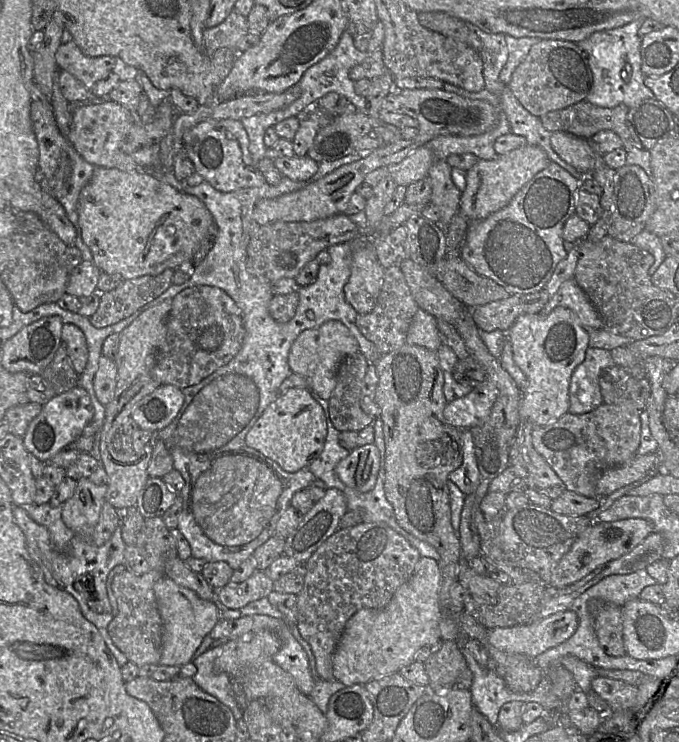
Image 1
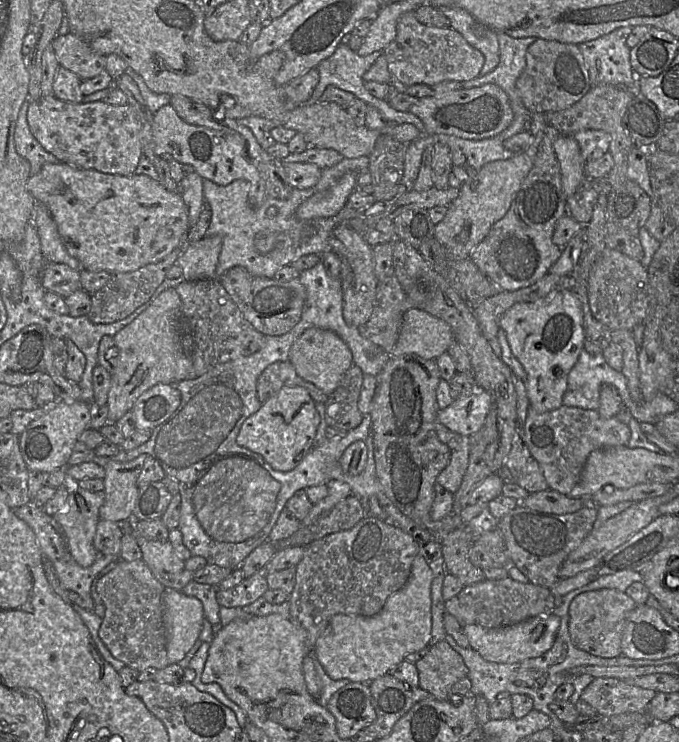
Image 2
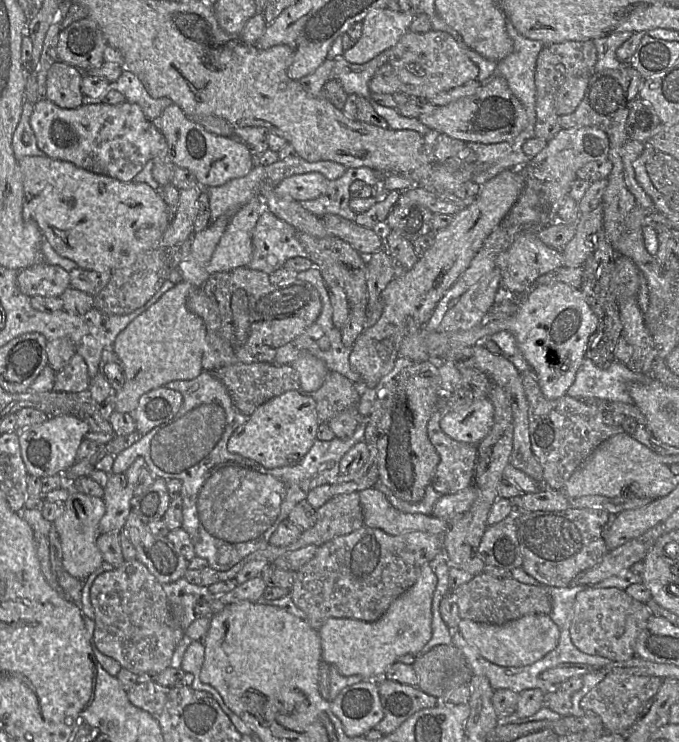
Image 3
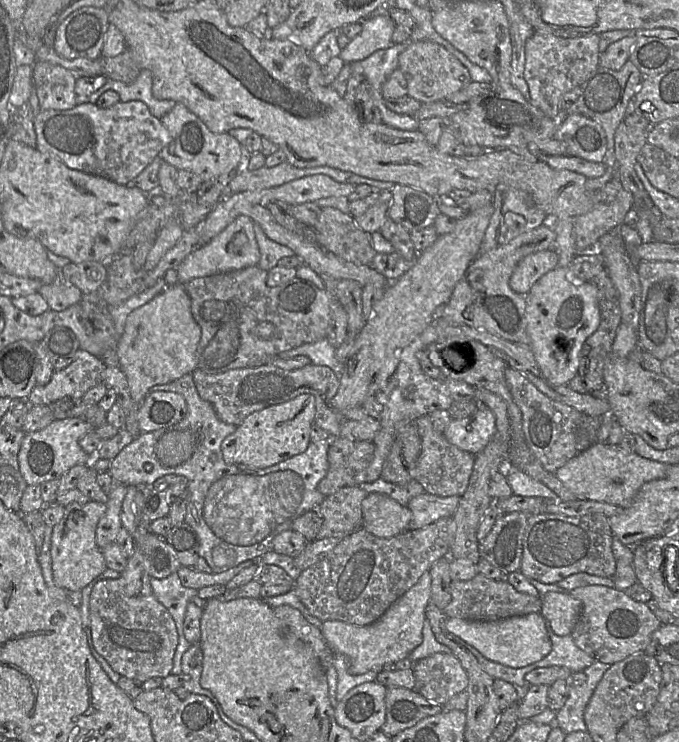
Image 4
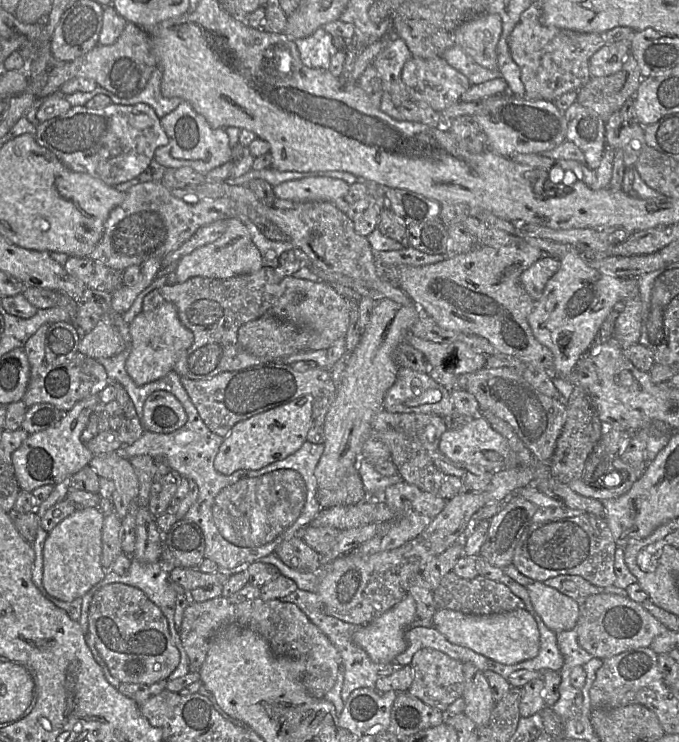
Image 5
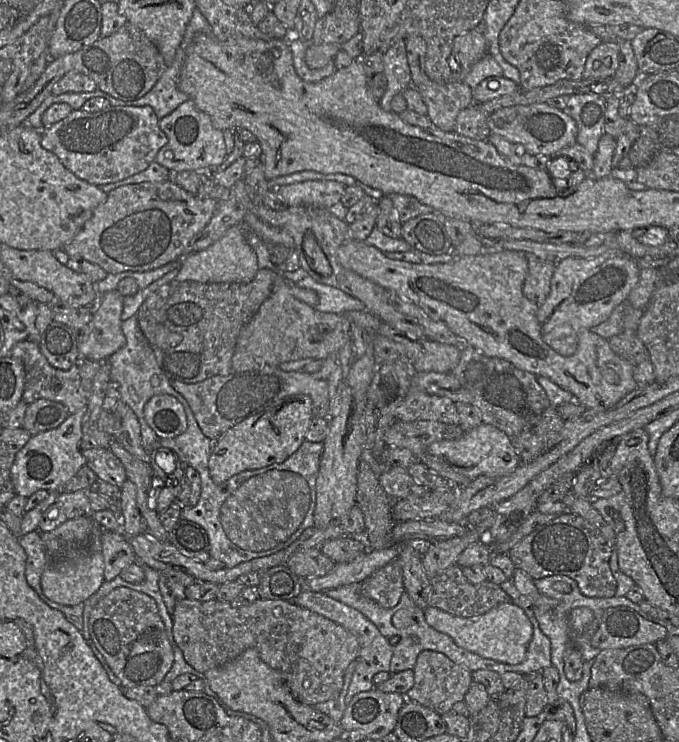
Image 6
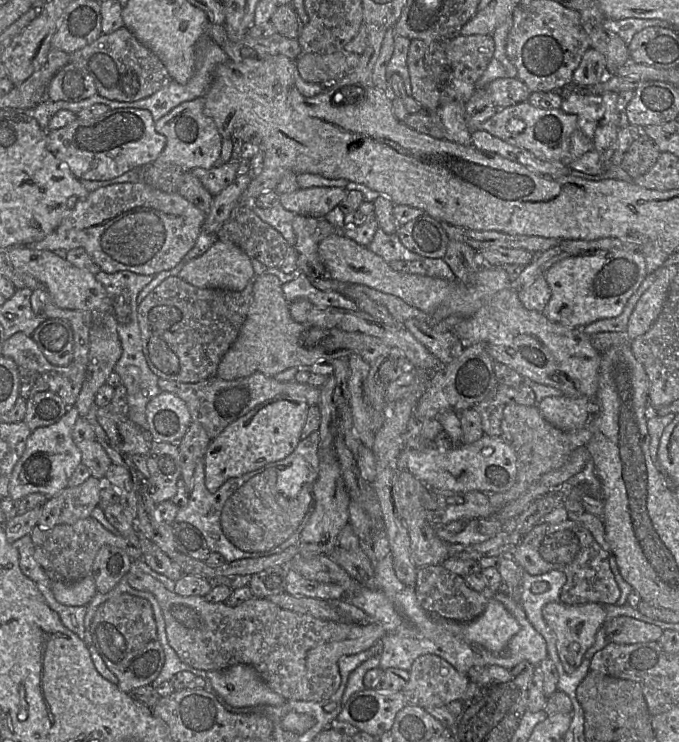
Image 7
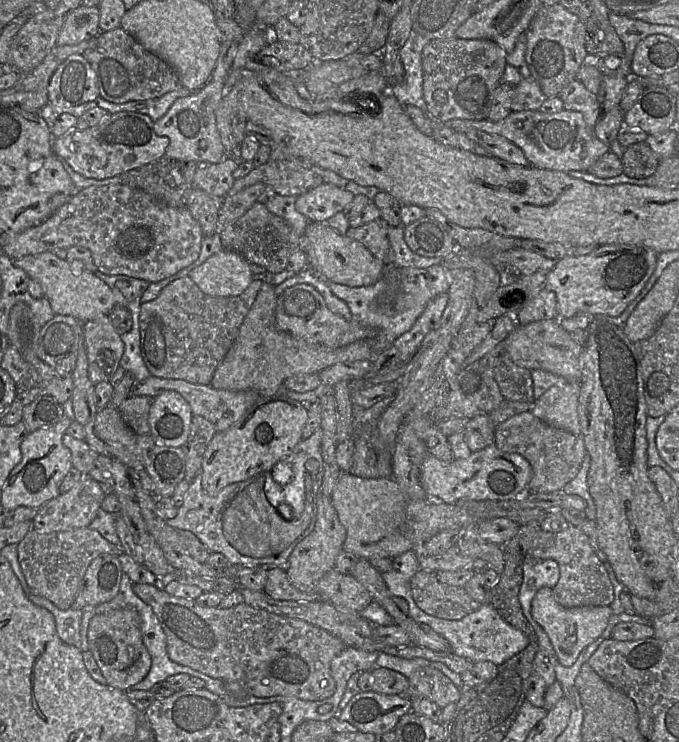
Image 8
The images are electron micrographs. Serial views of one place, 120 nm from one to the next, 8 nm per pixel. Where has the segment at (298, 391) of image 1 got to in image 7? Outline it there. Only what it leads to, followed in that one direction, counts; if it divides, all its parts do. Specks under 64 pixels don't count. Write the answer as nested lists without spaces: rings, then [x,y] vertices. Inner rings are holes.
[[[281,399],[261,408],[255,415],[227,427],[209,445],[205,456],[206,483],[217,491],[227,481],[290,455],[302,440],[301,434],[309,416],[307,399]]]

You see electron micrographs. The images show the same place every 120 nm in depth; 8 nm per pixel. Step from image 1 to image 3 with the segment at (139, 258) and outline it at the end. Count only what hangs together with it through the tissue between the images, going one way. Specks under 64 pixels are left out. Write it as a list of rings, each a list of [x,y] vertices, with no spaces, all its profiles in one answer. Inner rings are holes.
[[[26,156],[17,160],[18,166],[23,175],[24,204],[23,215],[26,219],[33,219],[43,238],[51,245],[54,251],[61,257],[75,262],[78,268],[84,270],[116,270],[131,266],[139,256],[160,247],[160,241],[167,227],[170,224],[169,210],[164,200],[159,194],[146,183],[122,182],[106,175],[77,167],[76,165],[63,160],[53,159],[48,156]]]

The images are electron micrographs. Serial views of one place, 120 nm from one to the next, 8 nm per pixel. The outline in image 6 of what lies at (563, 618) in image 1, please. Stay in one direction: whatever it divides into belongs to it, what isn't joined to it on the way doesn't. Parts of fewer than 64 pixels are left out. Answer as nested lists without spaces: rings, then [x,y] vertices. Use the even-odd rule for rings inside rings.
[[[512,602],[498,604],[486,613],[472,617],[453,615],[430,606],[423,612],[426,622],[431,627],[447,634],[456,645],[484,658],[507,664],[518,664],[526,657],[533,627],[524,610]]]

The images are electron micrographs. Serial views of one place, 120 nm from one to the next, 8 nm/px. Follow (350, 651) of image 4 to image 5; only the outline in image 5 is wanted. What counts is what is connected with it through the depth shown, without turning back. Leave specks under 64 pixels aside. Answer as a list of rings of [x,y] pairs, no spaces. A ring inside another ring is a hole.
[[[408,594],[377,619],[359,625],[352,640],[373,662],[392,664],[407,648],[405,632],[416,619],[416,603]]]

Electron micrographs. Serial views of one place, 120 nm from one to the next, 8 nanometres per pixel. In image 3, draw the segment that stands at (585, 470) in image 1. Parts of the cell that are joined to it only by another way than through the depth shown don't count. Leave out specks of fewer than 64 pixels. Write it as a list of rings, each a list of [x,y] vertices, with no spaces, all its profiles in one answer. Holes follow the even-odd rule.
[[[529,366],[529,371],[525,371],[521,374],[522,374],[522,385],[524,390],[524,396],[526,401],[526,419],[527,419],[528,436],[529,436],[531,450],[543,468],[542,483],[549,489],[562,490],[565,483],[570,478],[570,476],[583,464],[583,462],[589,457],[589,455],[596,449],[598,445],[600,445],[603,441],[612,437],[613,435],[620,434],[621,432],[620,424],[617,426],[608,426],[604,424],[602,421],[602,412],[595,405],[592,405],[591,403],[586,403],[584,400],[576,399],[568,395],[564,395],[558,399],[544,399],[538,389],[538,384],[536,382],[536,375],[532,371],[531,367]]]

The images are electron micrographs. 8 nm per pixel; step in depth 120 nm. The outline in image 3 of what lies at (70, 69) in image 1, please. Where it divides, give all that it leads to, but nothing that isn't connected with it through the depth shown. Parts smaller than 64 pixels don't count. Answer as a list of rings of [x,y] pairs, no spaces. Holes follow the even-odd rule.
[[[85,17],[59,32],[56,52],[60,62],[78,68],[85,75],[103,65],[106,46],[97,23]]]

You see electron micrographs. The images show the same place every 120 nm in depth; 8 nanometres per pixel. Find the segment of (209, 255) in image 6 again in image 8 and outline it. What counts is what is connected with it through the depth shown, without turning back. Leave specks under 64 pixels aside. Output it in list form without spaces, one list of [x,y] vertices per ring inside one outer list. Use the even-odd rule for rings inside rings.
[[[223,249],[188,275],[202,292],[214,297],[241,295],[254,280],[250,263],[240,254]]]

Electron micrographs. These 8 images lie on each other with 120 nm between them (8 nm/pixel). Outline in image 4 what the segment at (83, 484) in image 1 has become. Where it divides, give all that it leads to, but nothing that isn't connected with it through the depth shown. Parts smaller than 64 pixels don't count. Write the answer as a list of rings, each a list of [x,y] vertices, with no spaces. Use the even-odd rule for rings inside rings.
[[[95,501],[72,502],[65,506],[63,518],[53,526],[51,539],[53,580],[58,587],[82,591],[108,568],[102,550],[96,543],[97,525],[105,511],[106,504]]]

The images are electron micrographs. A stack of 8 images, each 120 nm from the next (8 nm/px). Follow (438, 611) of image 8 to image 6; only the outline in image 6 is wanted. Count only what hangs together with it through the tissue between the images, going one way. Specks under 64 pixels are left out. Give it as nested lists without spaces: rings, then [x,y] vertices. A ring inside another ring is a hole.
[[[456,564],[449,566],[441,574],[431,578],[430,582],[431,595],[428,606],[436,607],[457,616],[478,616],[498,604],[511,602],[510,596],[500,585],[487,580],[480,584],[472,584],[464,577],[461,567]]]

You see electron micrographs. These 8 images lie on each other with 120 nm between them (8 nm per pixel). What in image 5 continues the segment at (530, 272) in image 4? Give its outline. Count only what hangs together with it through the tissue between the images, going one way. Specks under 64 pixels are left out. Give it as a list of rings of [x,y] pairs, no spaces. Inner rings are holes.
[[[541,256],[520,276],[520,283],[534,300],[541,297],[548,280],[558,271],[560,259],[551,256]]]

